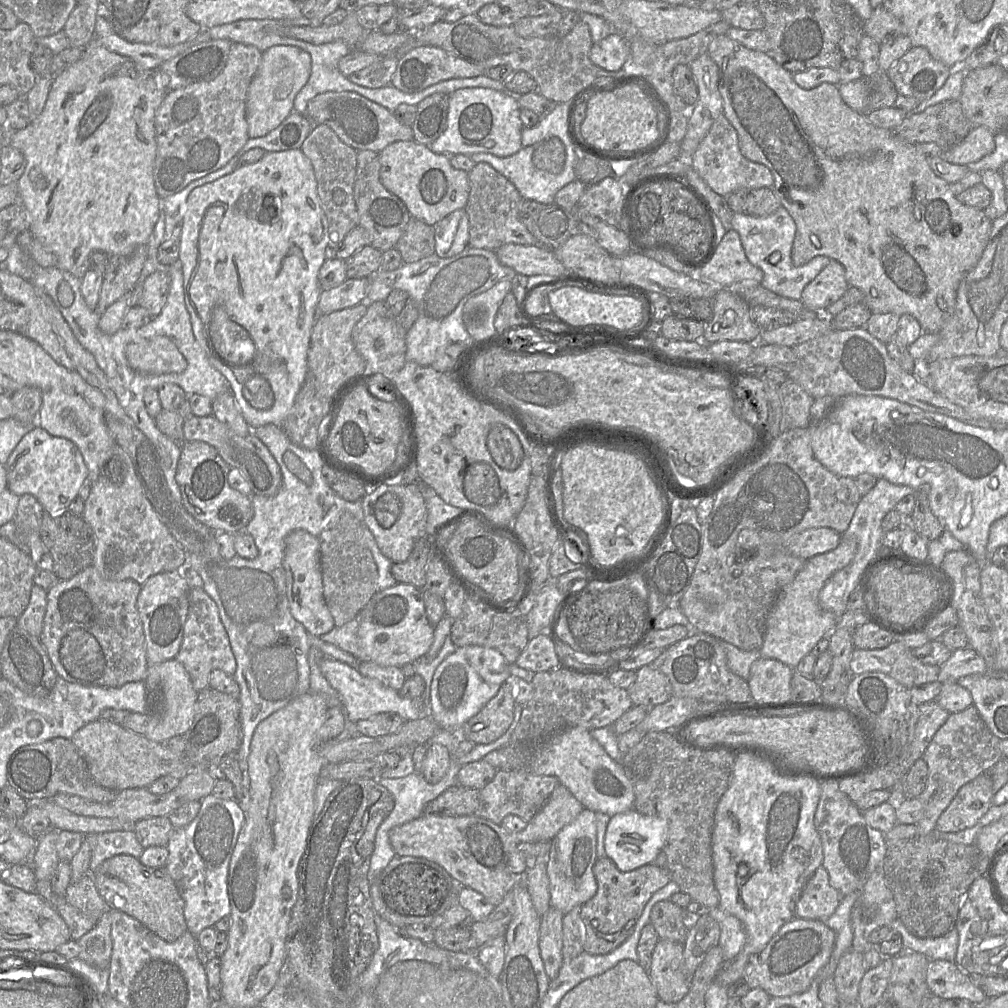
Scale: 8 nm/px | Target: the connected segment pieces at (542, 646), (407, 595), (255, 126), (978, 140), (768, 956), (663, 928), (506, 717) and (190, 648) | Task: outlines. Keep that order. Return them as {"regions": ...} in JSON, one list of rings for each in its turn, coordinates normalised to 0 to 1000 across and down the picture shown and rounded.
{"regions":[[[[542,627],[526,633],[511,659],[529,668],[551,664],[553,649],[550,637]]],[[[403,578],[373,587],[356,608],[356,656],[377,661],[398,662],[422,651],[431,634],[431,622],[426,618],[419,585]]],[[[272,46],[260,53],[258,65],[247,84],[245,92],[244,118],[248,137],[265,134],[292,110],[293,96],[306,81],[309,67],[310,60],[308,54],[293,46]]],[[[976,125],[965,126],[948,145],[932,154],[944,163],[961,164],[983,153],[987,148],[986,133]]],[[[788,910],[775,920],[756,943],[743,950],[736,971],[744,981],[756,980],[765,989],[799,984],[813,962],[821,955],[827,937],[828,925],[818,916]]],[[[665,893],[654,894],[648,899],[645,917],[651,923],[654,932],[680,936],[684,922],[677,914],[678,902]]],[[[500,677],[493,688],[456,722],[456,730],[470,738],[485,738],[498,730],[509,715],[511,694],[506,677]]],[[[201,583],[188,584],[182,636],[175,654],[187,667],[195,687],[207,682],[207,671],[211,665],[220,665],[228,671],[233,669],[235,657],[225,626],[219,616],[216,601]]]]}

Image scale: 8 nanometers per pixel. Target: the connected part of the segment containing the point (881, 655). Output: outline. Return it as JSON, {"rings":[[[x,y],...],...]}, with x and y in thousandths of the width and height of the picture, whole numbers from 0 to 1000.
{"rings":[[[886,636],[875,644],[847,643],[843,661],[848,670],[875,667],[902,684],[930,676],[933,665],[933,661],[913,656],[905,644],[893,636]]]}

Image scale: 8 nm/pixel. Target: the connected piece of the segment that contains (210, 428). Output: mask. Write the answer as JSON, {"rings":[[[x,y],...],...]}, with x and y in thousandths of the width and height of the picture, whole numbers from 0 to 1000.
{"rings":[[[191,412],[182,420],[183,437],[201,438],[211,442],[220,455],[239,467],[247,479],[250,490],[260,492],[272,492],[280,482],[280,469],[276,459],[266,444],[252,431],[237,433],[228,427],[222,420],[218,419],[212,412],[196,414]]]}

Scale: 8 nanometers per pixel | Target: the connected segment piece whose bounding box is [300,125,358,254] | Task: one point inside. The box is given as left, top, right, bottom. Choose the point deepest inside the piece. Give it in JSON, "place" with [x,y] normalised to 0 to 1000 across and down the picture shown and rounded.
{"place":[331,162]}

